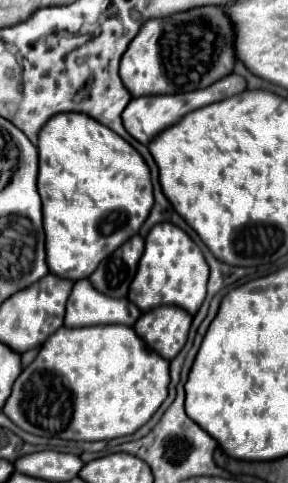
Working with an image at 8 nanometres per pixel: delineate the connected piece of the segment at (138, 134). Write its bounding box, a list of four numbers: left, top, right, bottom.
[121,75,245,145]

